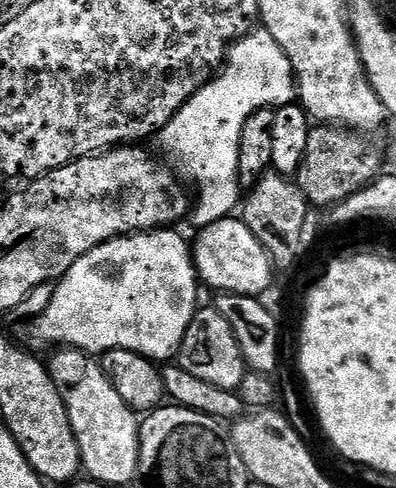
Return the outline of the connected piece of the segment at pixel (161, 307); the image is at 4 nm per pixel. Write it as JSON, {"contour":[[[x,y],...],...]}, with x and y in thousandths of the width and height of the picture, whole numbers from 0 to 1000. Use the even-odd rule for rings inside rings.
{"contour":[[[396,469],[391,473],[348,473],[328,482],[301,482],[295,490],[253,498],[237,510],[227,510],[227,518],[197,527],[197,535],[187,535],[187,543],[177,543],[177,551],[162,564],[162,570],[139,582],[134,607],[126,611],[126,625],[119,625],[114,637],[91,652],[73,652],[68,656],[66,666],[71,666],[71,672],[61,678],[56,703],[68,717],[83,723],[104,723],[101,719],[111,717],[119,721],[124,715],[194,711],[199,719],[217,719],[235,732],[288,715],[328,715],[331,719],[348,721],[354,727],[366,727],[369,734],[386,740],[424,736],[432,727],[437,734],[452,721],[460,707],[460,691],[470,691],[470,674],[495,645],[500,635],[495,611],[503,609],[505,596],[510,598],[510,582],[495,559],[495,537],[485,531],[485,508],[477,492],[465,492],[444,475],[444,469]]]}

